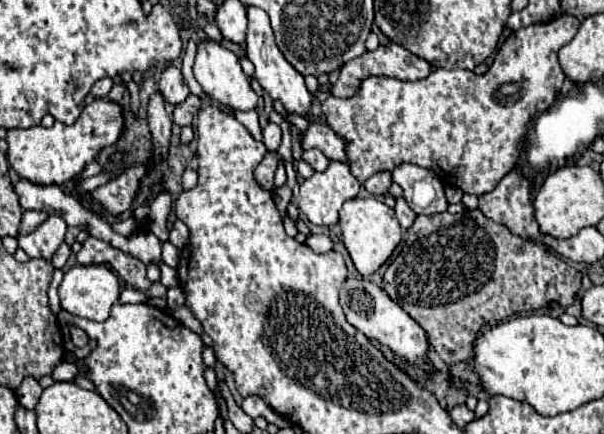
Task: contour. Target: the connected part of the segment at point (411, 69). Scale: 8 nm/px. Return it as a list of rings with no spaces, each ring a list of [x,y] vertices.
[[[389,42],[387,46],[379,46],[377,50],[373,52],[365,52],[361,54],[359,58],[353,58],[349,60],[347,64],[343,64],[341,68],[341,74],[339,74],[339,80],[335,84],[335,88],[331,90],[333,96],[337,98],[351,98],[355,96],[355,92],[359,90],[359,82],[369,78],[369,76],[387,76],[387,78],[397,78],[397,80],[421,80],[421,78],[427,78],[431,72],[431,64],[415,54],[411,54],[409,50],[405,50],[403,46],[395,44],[395,42]]]

